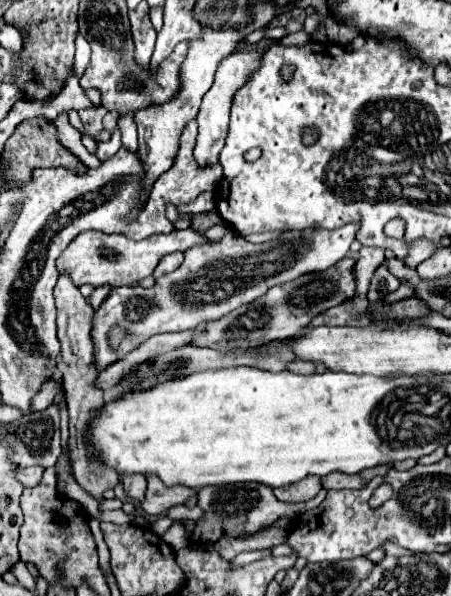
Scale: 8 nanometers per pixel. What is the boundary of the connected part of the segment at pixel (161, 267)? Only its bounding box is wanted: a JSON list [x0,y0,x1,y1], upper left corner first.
[153,252,183,280]

